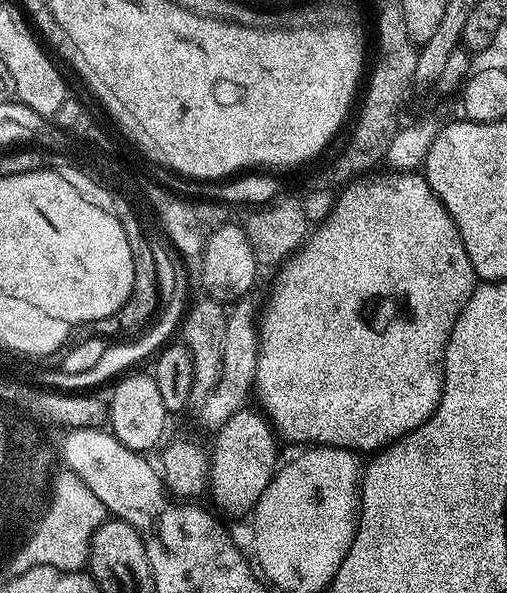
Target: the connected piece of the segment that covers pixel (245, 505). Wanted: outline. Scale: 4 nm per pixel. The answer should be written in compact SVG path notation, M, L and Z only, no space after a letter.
M247 405L241 411L232 413L222 427L217 428L214 439L214 451L209 452L210 457L210 486L209 494L214 494L214 503L223 511L221 514L234 515L232 517L246 517L253 512L257 502L260 501L265 487L274 479L276 468L279 466L278 447L274 444L276 432L267 416L261 410L253 411L253 406Z

